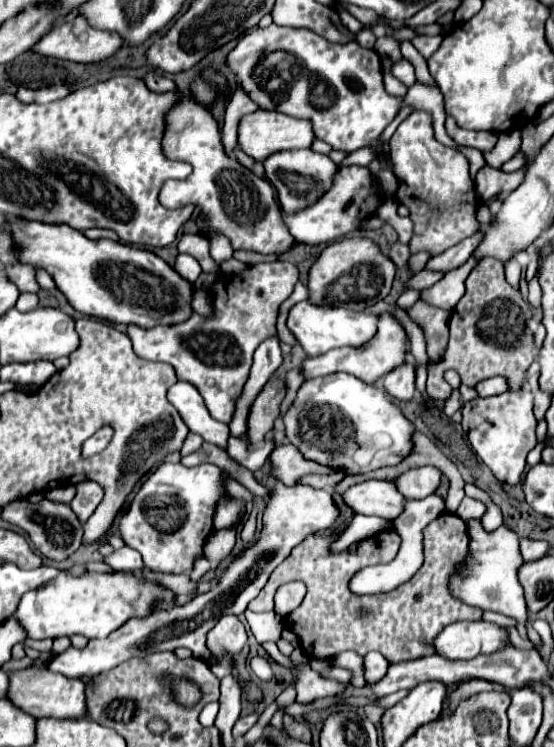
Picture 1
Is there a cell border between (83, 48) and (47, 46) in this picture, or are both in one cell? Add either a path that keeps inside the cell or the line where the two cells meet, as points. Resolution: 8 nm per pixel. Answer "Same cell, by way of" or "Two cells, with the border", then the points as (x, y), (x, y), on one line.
Same cell, by way of (65, 46)

